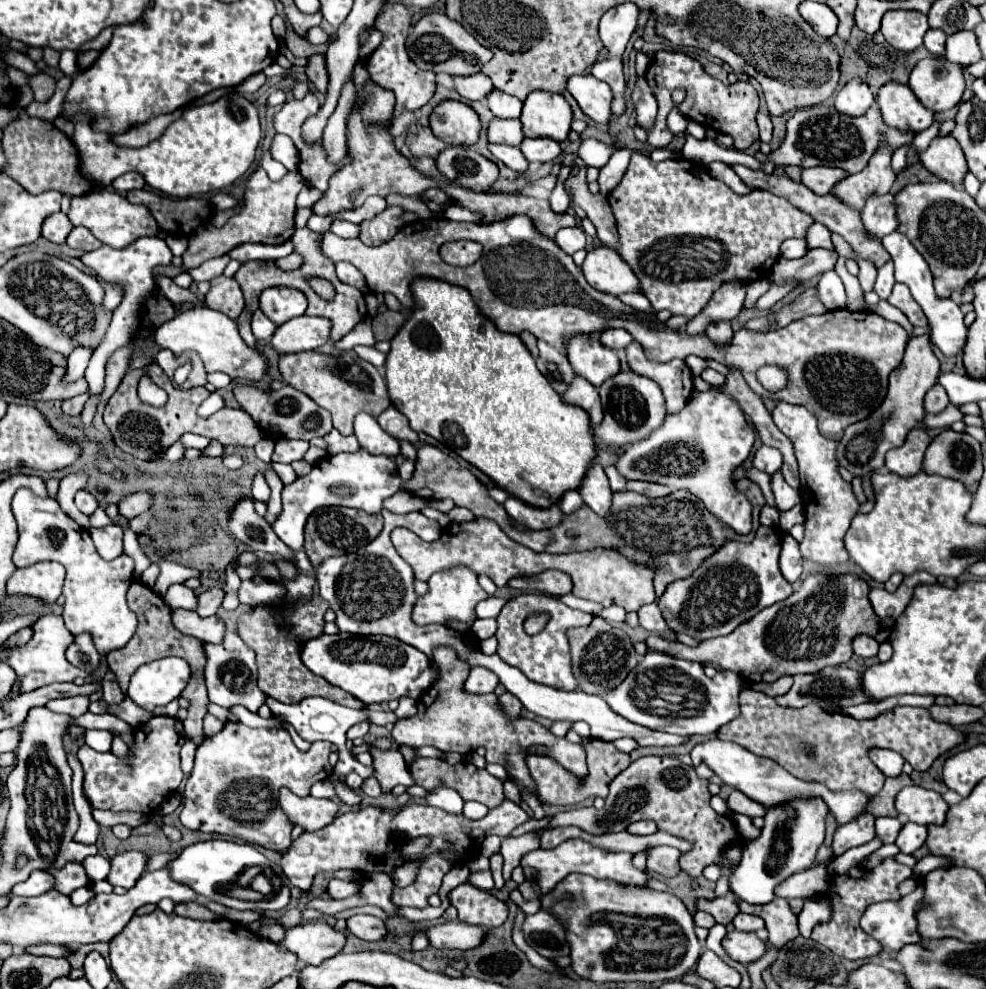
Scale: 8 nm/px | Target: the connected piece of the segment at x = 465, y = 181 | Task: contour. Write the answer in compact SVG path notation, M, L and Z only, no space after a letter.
M461 146L443 150L437 156L437 168L451 182L477 192L487 192L499 178L499 168L495 162L483 158L471 148Z

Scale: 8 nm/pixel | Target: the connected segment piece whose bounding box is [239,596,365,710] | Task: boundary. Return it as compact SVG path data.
M313 596L311 602L303 602L295 608L271 608L271 606L255 606L247 614L239 618L239 636L243 642L257 654L257 668L259 668L259 690L267 696L277 698L285 704L301 702L309 696L321 696L333 702L339 702L349 708L363 708L365 704L359 702L349 692L335 688L325 678L315 676L311 670L307 670L299 658L301 642L307 638L316 638L324 633L323 614L327 610L327 602L319 596Z

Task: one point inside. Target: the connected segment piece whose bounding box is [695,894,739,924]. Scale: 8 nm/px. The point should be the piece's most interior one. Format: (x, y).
(724, 909)

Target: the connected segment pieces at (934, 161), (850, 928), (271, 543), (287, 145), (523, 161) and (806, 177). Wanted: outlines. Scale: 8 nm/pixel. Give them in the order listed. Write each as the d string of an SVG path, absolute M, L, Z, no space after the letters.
M951 136L935 138L931 146L919 156L919 160L939 180L945 180L957 188L963 186L963 178L967 174L967 162L955 138Z
M893 858L883 860L881 866L867 870L867 872L861 868L851 868L849 872L845 872L841 876L833 876L829 890L825 892L825 896L833 902L833 918L829 922L815 926L811 938L815 942L819 942L821 946L829 948L831 952L835 952L837 956L843 956L849 960L859 960L859 958L877 954L881 950L881 944L861 930L859 920L869 904L881 902L881 900L897 900L899 898L899 894L897 894L899 882L903 882L909 876L911 876L911 868L897 864Z
M243 496L235 502L233 510L229 512L227 532L235 536L239 542L247 544L253 552L279 554L287 560L293 558L293 552L279 540L269 522L255 512L253 500L249 496Z
M275 134L271 148L269 148L273 160L281 162L287 170L295 172L299 166L299 152L295 150L295 144L291 142L291 138L287 138L285 134Z
M489 144L489 150L497 160L501 160L511 170L515 170L515 172L529 170L529 162L527 162L527 158L523 158L523 152L519 148L505 146L505 144Z
M817 166L817 168L805 168L801 174L801 182L813 190L815 194L829 194L831 188L841 182L847 176L845 170L839 168L827 168L827 166Z

